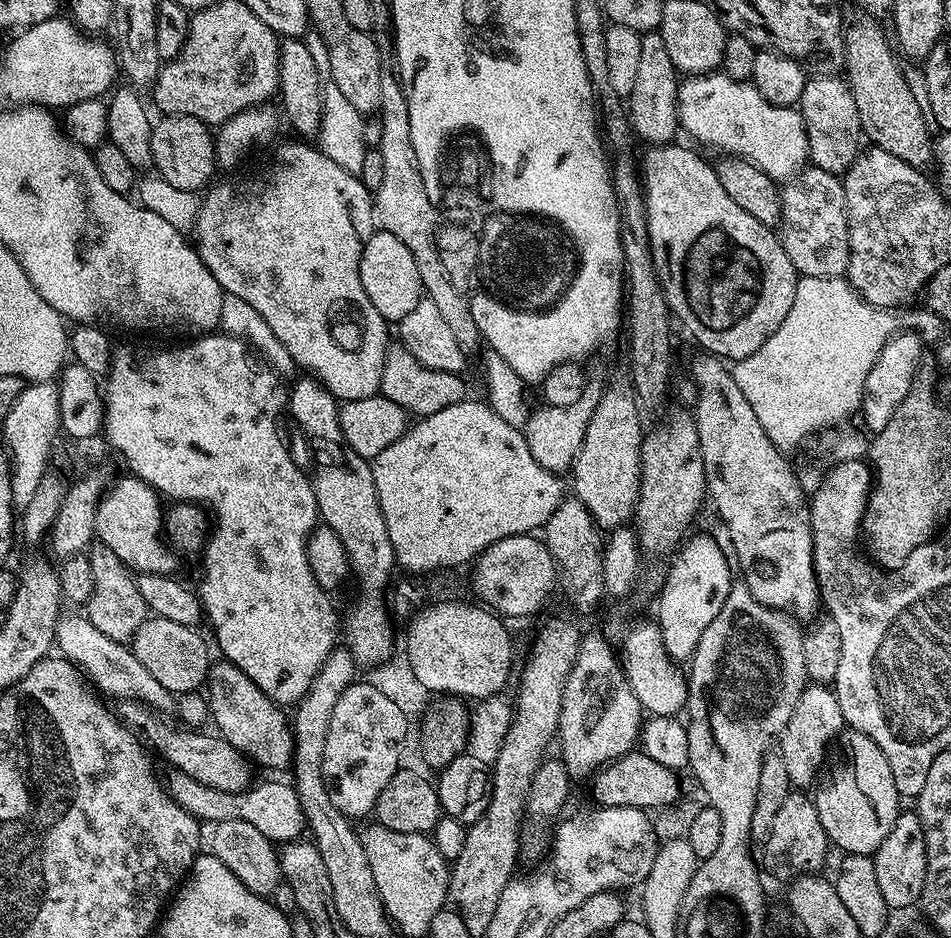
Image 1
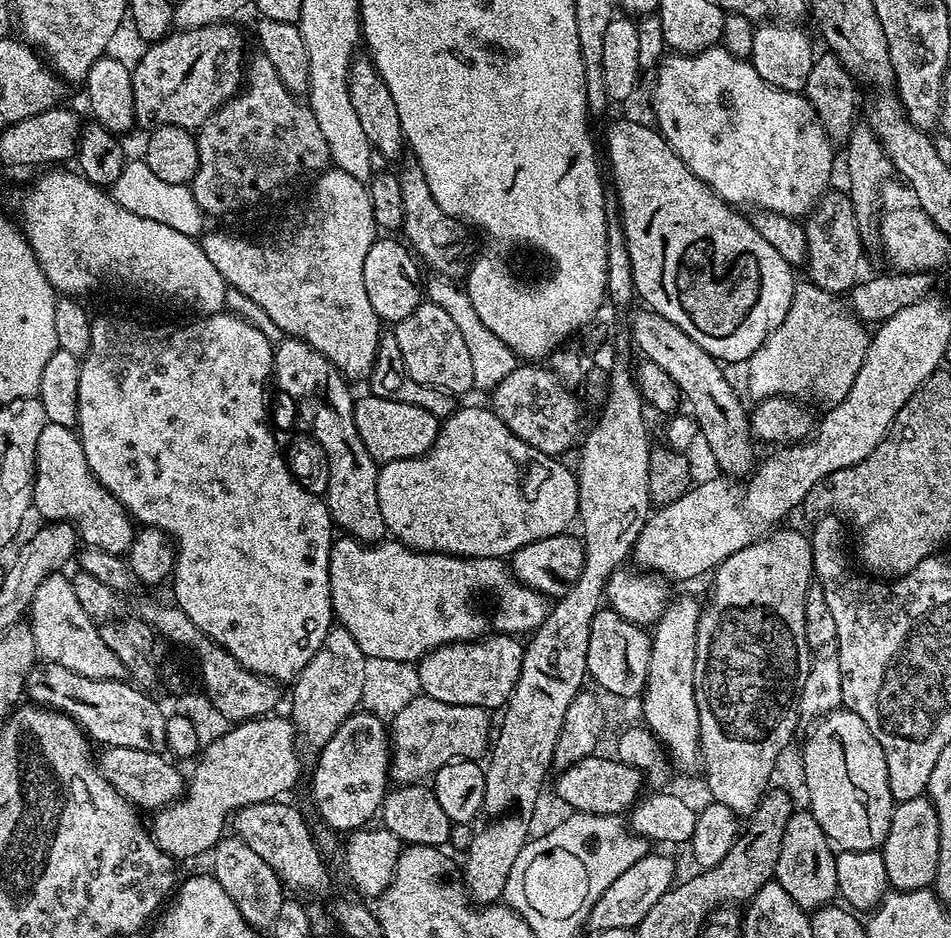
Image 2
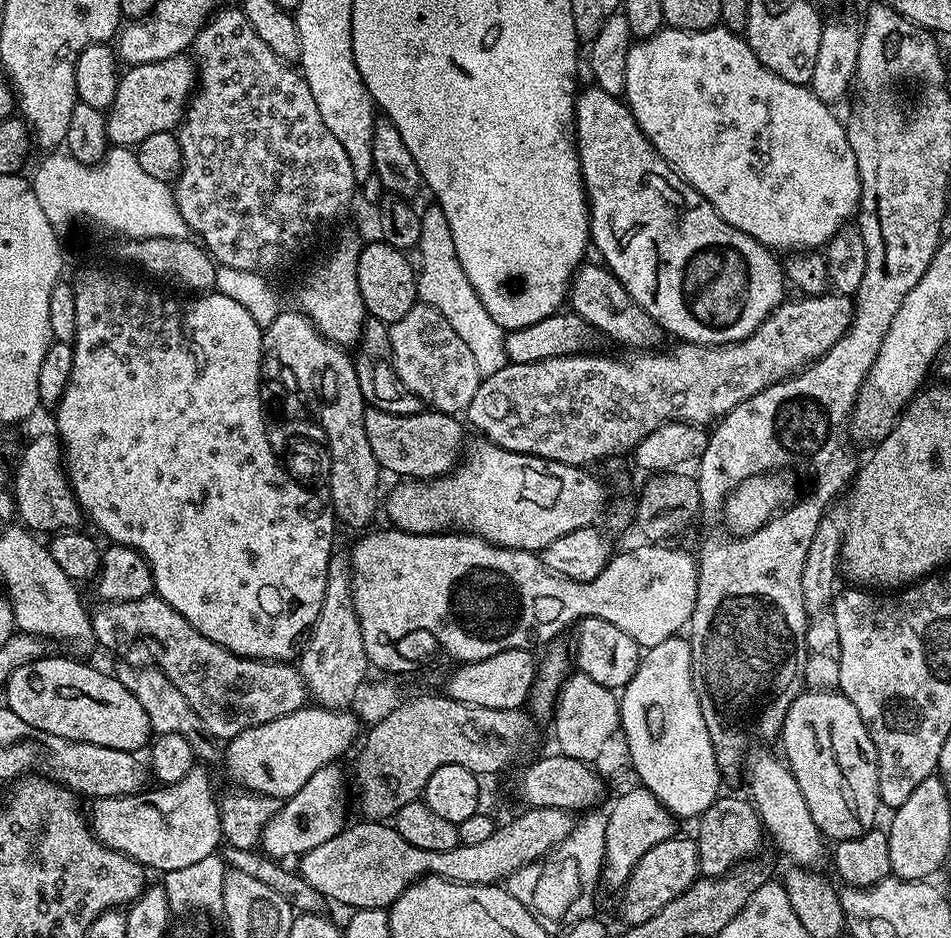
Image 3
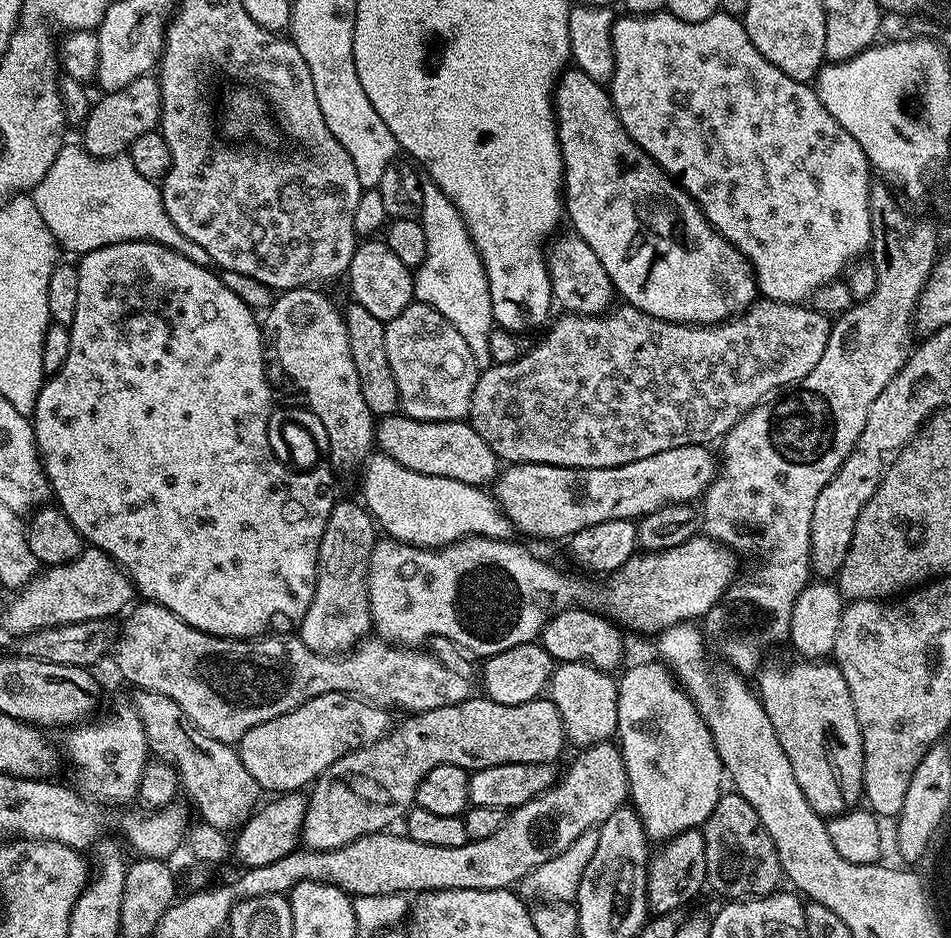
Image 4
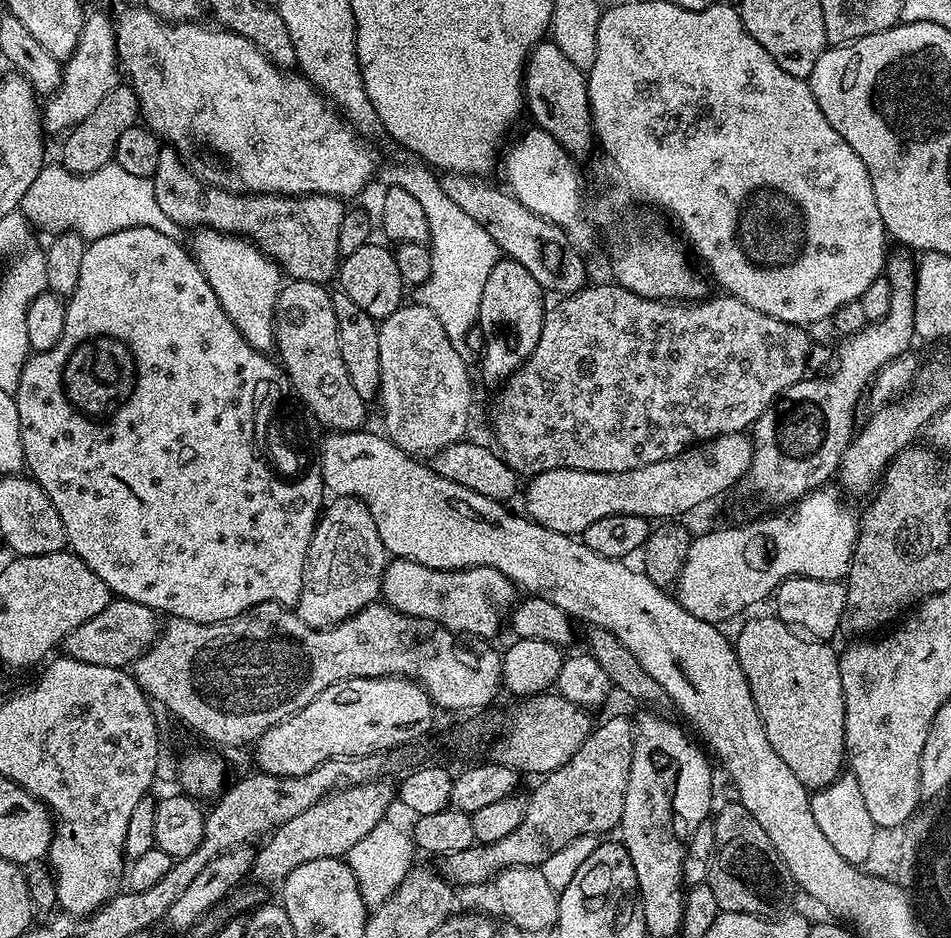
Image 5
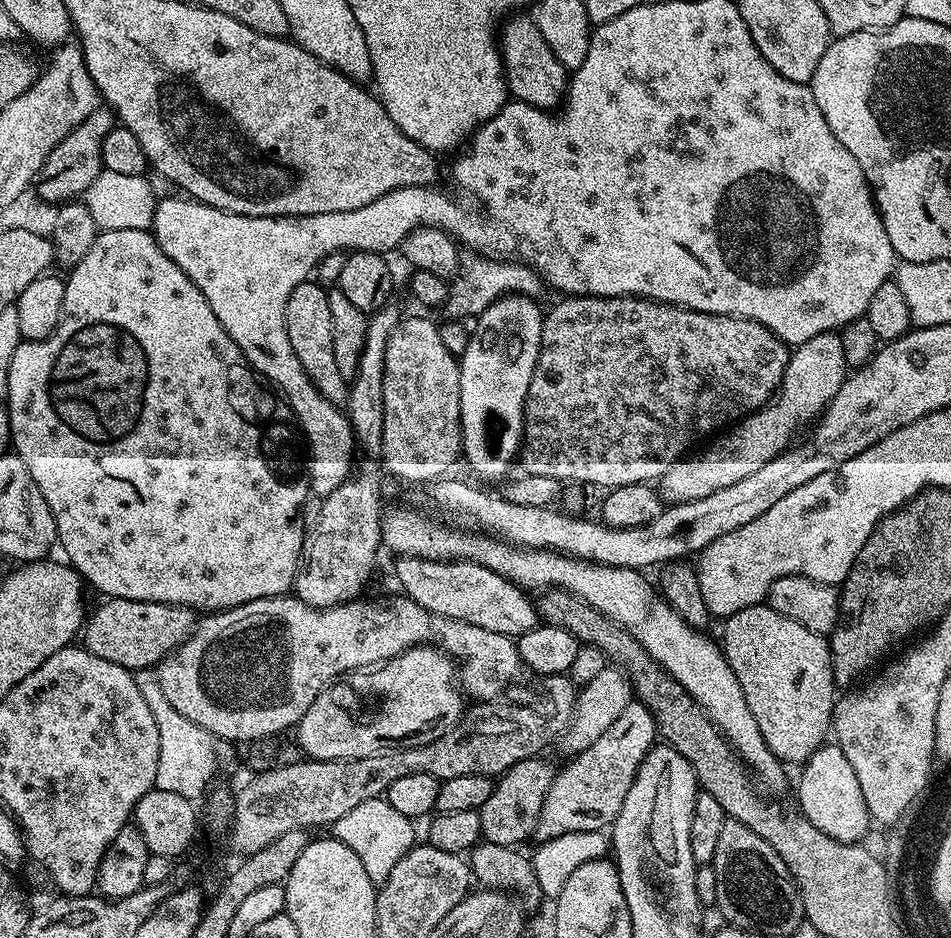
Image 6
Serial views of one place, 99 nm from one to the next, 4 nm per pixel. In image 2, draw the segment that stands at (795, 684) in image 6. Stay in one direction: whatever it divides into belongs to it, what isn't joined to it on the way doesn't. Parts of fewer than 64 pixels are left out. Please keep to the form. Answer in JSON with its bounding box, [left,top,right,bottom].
[800,708,894,852]

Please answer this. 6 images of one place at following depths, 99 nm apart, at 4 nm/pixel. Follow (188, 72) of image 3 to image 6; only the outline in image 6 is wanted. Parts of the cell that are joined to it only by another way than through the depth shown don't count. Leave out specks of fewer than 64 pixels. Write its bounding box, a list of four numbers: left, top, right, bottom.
[35,106,114,205]

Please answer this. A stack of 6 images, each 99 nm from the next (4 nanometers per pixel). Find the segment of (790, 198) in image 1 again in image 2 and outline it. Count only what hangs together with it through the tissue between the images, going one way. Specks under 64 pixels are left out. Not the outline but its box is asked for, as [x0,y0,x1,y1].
[803,190,866,294]

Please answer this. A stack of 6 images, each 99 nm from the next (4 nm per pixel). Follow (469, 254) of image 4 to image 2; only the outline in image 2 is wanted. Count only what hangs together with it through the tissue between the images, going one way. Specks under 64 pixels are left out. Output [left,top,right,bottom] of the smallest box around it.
[426,274,518,394]

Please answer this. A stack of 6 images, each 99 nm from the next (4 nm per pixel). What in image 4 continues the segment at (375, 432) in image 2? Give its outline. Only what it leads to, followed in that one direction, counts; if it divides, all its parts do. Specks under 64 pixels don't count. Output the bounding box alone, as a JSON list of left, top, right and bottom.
[375,414,501,486]

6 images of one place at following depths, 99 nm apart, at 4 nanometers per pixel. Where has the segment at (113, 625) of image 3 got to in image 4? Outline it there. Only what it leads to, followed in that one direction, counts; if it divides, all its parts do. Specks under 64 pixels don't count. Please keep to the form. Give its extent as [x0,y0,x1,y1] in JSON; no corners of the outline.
[114,602,473,745]

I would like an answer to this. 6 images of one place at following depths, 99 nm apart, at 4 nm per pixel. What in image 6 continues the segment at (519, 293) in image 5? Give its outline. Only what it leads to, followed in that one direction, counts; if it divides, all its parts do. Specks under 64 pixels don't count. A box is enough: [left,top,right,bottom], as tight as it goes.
[459,294,545,481]

